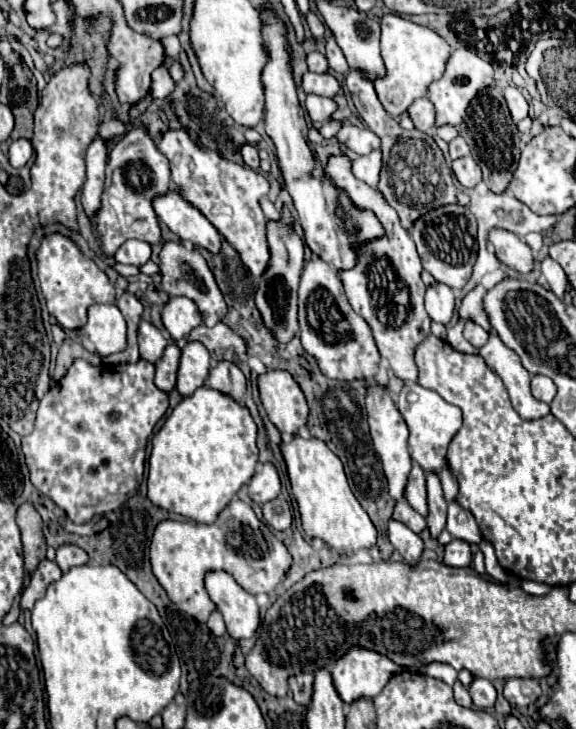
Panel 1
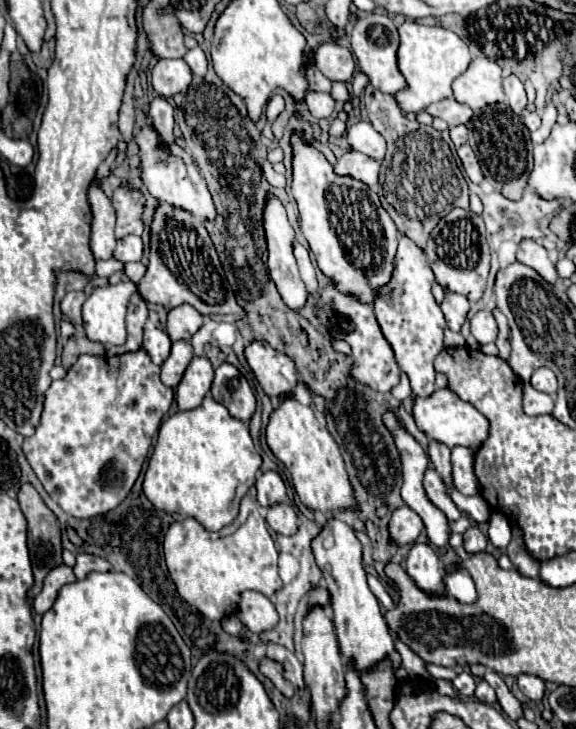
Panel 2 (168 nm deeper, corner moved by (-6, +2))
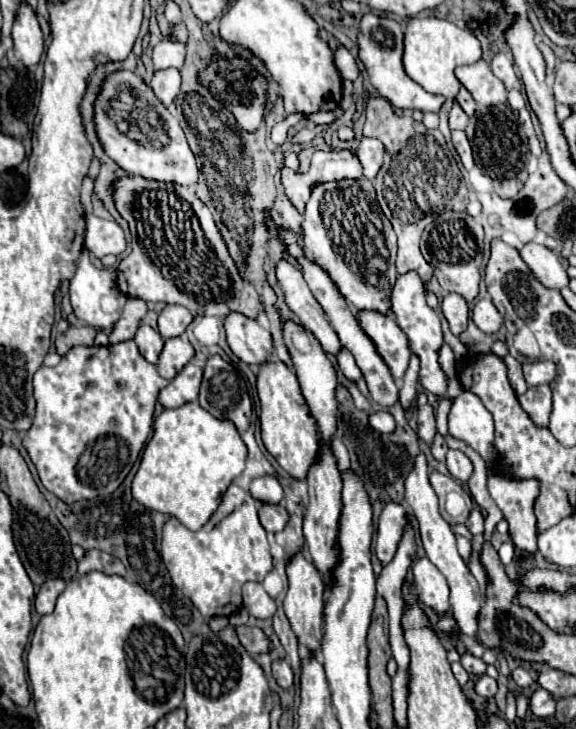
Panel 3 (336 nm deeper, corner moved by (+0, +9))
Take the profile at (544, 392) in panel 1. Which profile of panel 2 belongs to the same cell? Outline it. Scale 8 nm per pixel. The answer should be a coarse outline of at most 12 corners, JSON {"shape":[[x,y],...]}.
{"shape":[[539,367],[531,377],[537,391],[557,393],[557,377],[549,367]]}

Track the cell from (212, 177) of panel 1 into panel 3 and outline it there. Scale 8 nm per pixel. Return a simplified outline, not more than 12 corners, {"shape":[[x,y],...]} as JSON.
{"shape":[[289,258],[275,274],[285,304],[313,332],[325,352],[341,342],[323,308],[309,292],[301,270]]}

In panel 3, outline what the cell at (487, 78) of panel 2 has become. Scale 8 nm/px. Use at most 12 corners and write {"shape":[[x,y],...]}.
{"shape":[[483,58],[455,70],[477,114],[507,102],[507,90]]}

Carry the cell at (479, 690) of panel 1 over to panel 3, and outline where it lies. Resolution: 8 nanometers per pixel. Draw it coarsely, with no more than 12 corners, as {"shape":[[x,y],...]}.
{"shape":[[483,674],[475,692],[483,698],[493,698],[497,682]]}

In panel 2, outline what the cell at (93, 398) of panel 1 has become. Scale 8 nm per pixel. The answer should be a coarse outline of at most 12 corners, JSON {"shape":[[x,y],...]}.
{"shape":[[145,349],[81,355],[23,453],[79,519],[129,495],[173,403]]}

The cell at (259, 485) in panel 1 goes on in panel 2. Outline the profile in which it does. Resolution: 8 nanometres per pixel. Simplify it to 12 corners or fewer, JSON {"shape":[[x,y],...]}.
{"shape":[[275,471],[259,475],[257,501],[263,507],[287,501]]}

